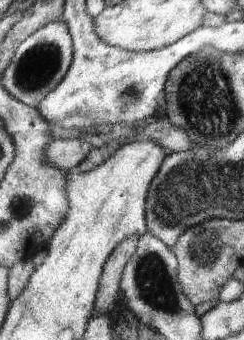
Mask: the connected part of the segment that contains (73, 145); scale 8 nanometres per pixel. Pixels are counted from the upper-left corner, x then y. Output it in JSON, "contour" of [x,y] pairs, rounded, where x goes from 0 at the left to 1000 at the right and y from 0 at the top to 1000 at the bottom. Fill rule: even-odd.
{"contour":[[[340,406],[230,409],[189,447],[193,468],[234,491],[287,509],[373,459],[385,429]]]}

